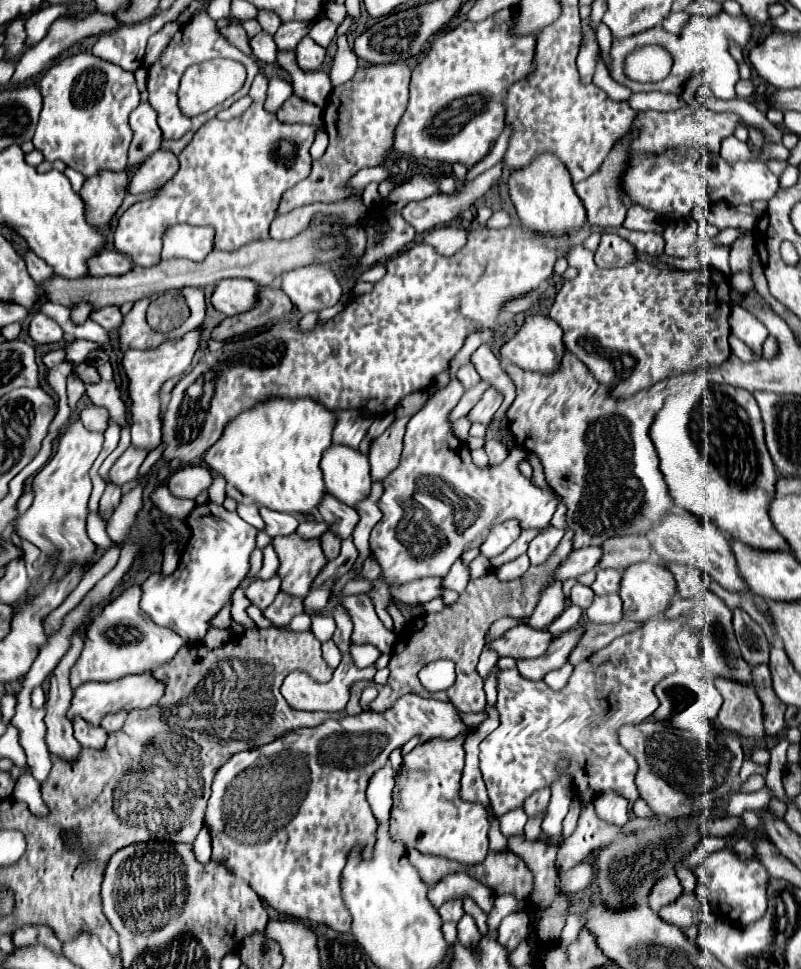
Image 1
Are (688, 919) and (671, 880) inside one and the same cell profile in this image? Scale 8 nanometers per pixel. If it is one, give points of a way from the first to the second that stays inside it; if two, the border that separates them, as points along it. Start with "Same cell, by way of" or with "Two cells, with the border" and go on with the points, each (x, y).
Two cells, with the border (657, 912), (664, 905), (672, 904), (683, 893)

